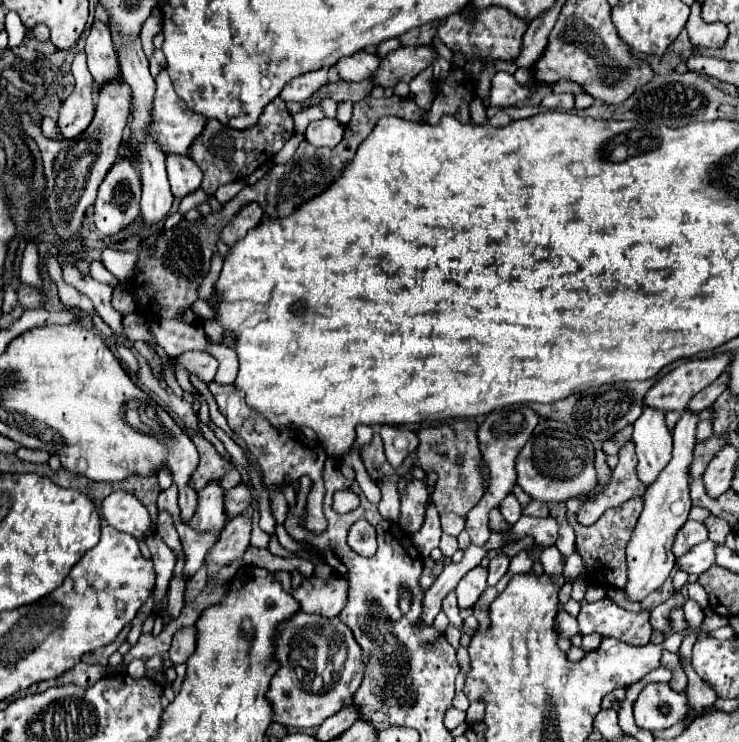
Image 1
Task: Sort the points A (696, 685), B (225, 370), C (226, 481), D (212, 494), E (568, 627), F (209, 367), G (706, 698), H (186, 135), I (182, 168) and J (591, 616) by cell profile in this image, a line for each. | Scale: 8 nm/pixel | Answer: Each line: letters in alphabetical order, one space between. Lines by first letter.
A G
B
C
D
E
F
H
I
J

